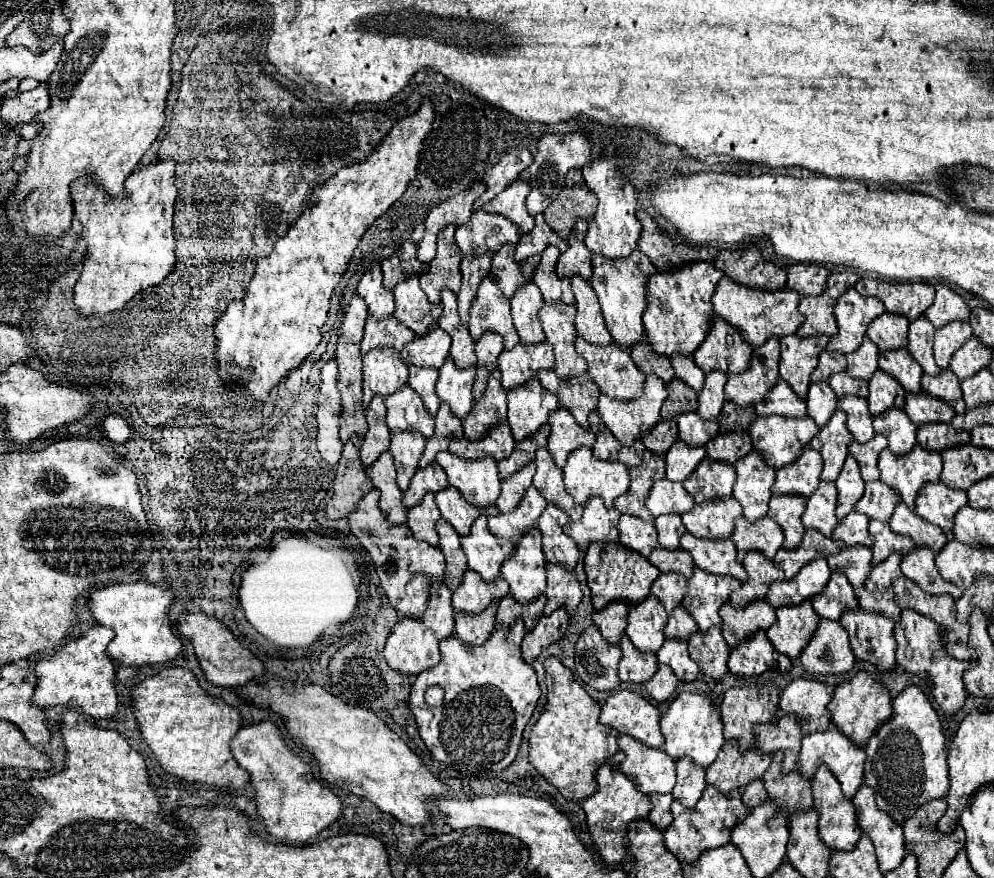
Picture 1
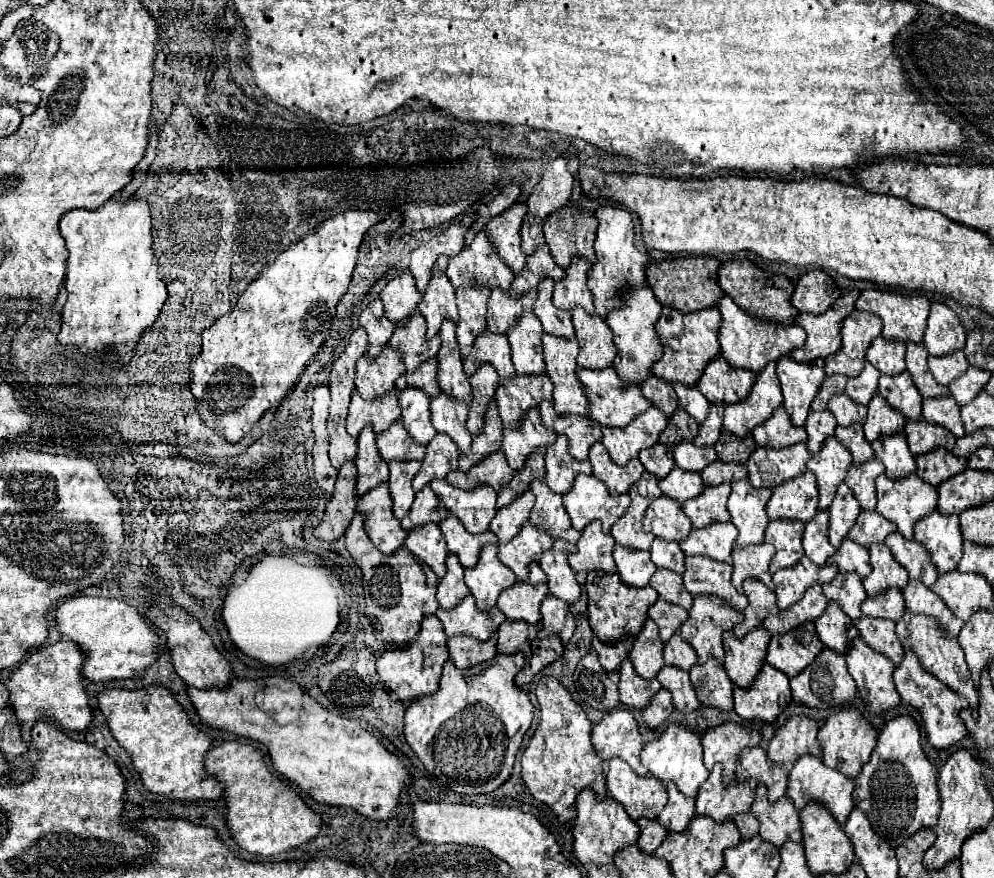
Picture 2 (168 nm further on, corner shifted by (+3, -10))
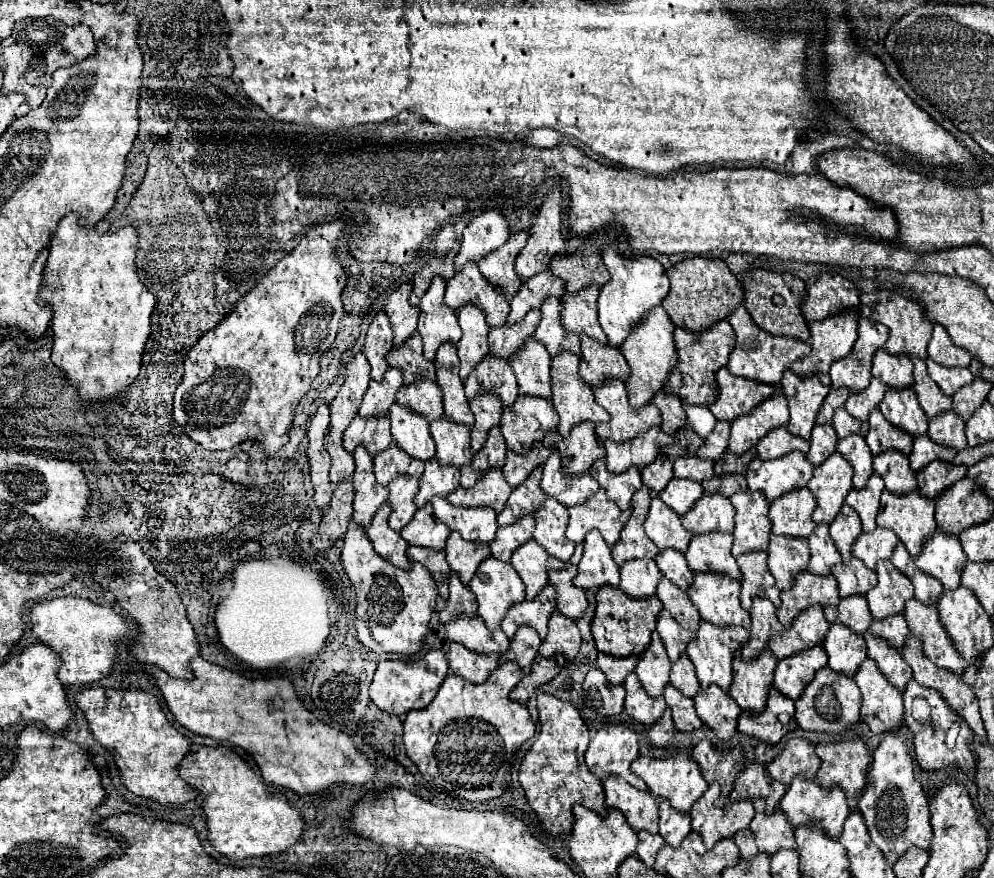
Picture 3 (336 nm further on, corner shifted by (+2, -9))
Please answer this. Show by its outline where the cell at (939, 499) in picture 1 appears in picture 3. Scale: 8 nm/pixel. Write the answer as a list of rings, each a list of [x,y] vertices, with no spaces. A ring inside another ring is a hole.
[[[935,535],[923,545],[921,555],[915,559],[915,565],[939,579],[945,589],[957,589],[961,573],[967,565],[967,555],[959,547],[959,539],[951,539],[951,535]]]

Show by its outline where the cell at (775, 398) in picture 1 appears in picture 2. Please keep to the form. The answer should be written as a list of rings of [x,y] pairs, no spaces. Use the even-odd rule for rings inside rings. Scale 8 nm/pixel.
[[[782,406],[764,424],[758,424],[752,434],[756,444],[766,448],[784,448],[806,440],[806,430],[802,426],[794,426]]]

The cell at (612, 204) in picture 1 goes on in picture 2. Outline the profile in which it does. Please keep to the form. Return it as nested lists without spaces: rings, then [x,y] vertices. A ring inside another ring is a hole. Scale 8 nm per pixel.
[[[602,204],[596,208],[598,218],[598,232],[596,232],[596,262],[588,270],[588,288],[594,294],[594,306],[598,316],[606,316],[612,308],[618,306],[618,292],[626,284],[642,284],[646,282],[644,268],[650,262],[650,256],[646,252],[640,252],[634,244],[634,222],[630,210],[624,206],[610,206]]]

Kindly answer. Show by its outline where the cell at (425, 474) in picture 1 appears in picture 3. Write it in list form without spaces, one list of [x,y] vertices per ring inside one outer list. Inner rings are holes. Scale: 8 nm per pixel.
[[[427,503],[427,507],[417,509],[413,521],[407,523],[407,527],[403,527],[403,531],[399,535],[409,545],[441,551],[445,547],[449,533],[451,531],[447,531],[447,527],[443,527],[443,523],[439,523],[439,519],[435,519],[435,515],[431,511],[431,503]]]

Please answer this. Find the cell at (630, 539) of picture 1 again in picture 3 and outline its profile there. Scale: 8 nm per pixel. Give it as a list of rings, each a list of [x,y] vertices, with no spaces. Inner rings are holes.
[[[635,559],[621,567],[621,585],[619,589],[631,599],[649,599],[655,595],[657,583],[663,575],[651,559]]]

